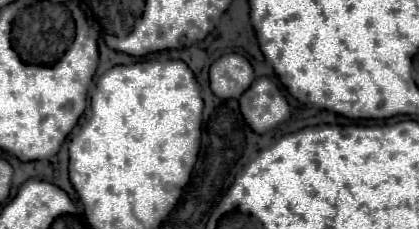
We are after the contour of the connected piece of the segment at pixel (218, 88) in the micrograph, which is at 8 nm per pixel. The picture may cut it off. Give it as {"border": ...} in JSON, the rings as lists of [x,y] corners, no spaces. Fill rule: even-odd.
{"border":[[[225,54],[209,70],[211,90],[219,98],[239,98],[253,80],[253,66],[241,54]]]}

